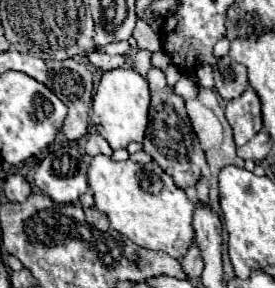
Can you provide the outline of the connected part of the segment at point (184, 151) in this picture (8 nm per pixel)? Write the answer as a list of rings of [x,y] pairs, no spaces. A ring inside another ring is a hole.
[[[150,69],[148,73],[148,83],[150,83],[150,93],[152,93],[152,103],[150,103],[150,119],[148,119],[148,129],[146,129],[146,137],[144,137],[144,151],[168,173],[172,175],[174,183],[180,189],[188,189],[194,187],[198,183],[198,179],[202,177],[202,167],[206,163],[204,151],[198,145],[196,135],[192,135],[192,125],[190,119],[186,115],[184,109],[184,99],[178,97],[174,93],[174,89],[170,89],[166,85],[166,77],[160,69]]]

